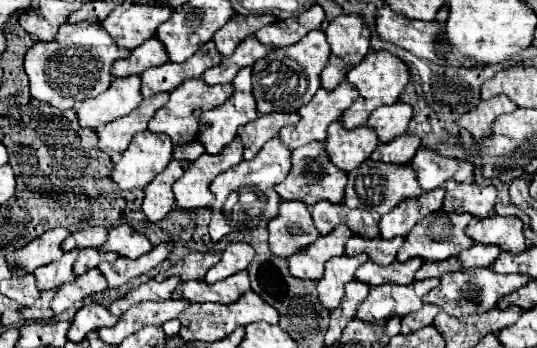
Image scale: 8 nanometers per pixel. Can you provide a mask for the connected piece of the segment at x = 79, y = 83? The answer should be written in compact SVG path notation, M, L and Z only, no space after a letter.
M84 21L76 25L64 23L62 29L56 33L54 41L38 41L26 53L24 69L30 79L30 95L62 111L76 109L80 101L96 97L110 87L112 63L116 59L126 59L128 55L130 51L120 49L100 25Z

